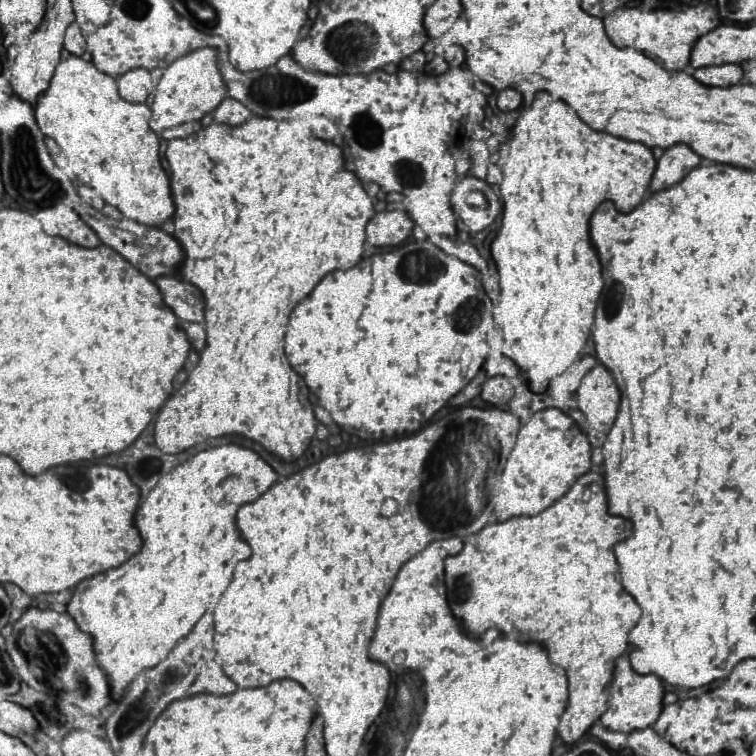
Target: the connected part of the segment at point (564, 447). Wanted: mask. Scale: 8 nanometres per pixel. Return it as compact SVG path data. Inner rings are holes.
M548 408L544 412L536 412L526 424L520 420L520 430L518 428L508 460L500 472L490 474L493 480L486 480L490 514L482 512L482 528L489 523L504 522L514 516L534 516L546 510L546 506L562 498L562 494L566 494L582 474L590 472L590 452L592 446L588 438L562 410Z

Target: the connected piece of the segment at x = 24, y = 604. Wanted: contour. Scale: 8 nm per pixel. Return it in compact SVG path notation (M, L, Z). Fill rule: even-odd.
M4 584L4 588L6 588L6 592L12 598L12 602L14 602L16 608L22 608L24 610L24 608L28 608L32 604L32 598L26 592L22 592L16 584Z

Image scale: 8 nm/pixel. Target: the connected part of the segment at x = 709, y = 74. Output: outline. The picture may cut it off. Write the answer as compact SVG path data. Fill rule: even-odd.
M722 64L698 68L692 74L704 86L734 86L742 80L742 68L738 64Z

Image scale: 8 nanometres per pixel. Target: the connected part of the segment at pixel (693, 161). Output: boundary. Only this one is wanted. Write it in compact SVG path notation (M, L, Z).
M676 144L666 148L654 170L650 190L658 192L678 184L698 164L700 164L700 156L694 150L690 150L686 144Z

